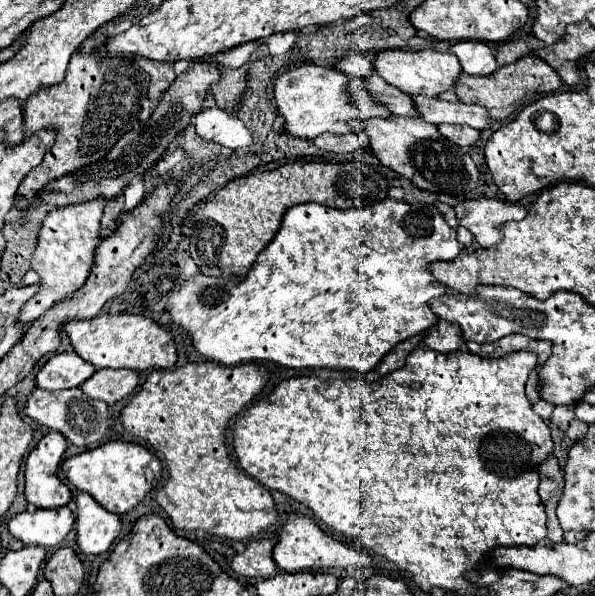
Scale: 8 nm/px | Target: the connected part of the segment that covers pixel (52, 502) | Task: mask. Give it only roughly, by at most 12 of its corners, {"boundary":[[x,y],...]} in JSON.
{"boundary":[[46,434],[26,460],[26,500],[60,508],[72,490],[58,478],[68,448]]}

